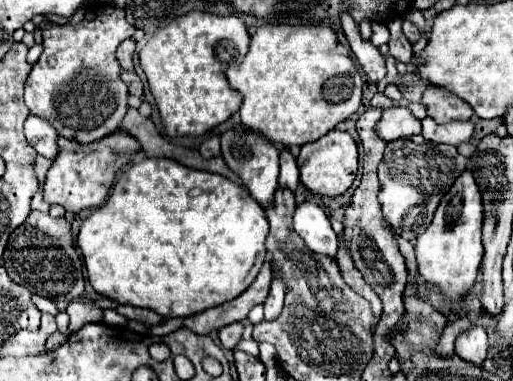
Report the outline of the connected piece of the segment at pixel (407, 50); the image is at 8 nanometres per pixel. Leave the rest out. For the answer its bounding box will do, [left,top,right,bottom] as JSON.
[387,19,413,61]

